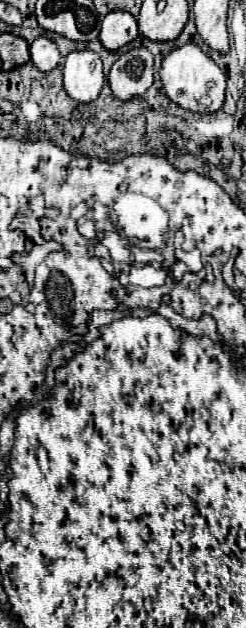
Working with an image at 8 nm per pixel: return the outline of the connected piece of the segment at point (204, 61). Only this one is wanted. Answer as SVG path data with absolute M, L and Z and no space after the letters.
M193 42L177 46L161 62L161 84L167 96L191 112L217 112L225 100L225 74L223 70Z

